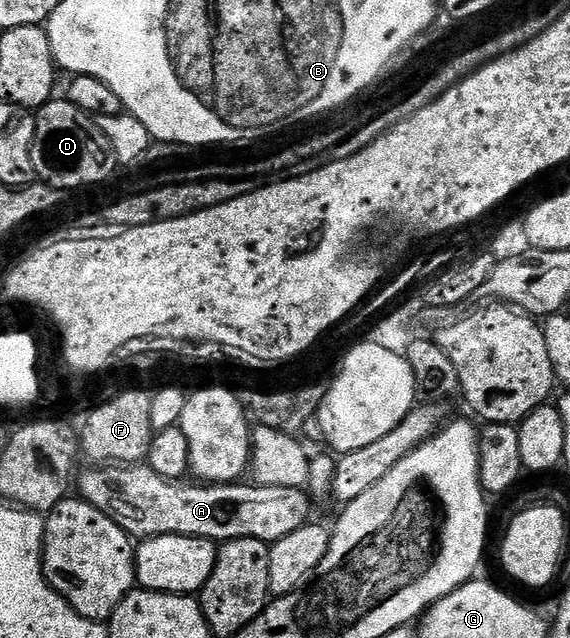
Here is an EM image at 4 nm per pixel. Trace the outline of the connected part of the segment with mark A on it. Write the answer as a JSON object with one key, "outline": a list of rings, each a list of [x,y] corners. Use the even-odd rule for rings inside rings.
{"outline":[[[89,465],[86,471],[76,476],[75,487],[80,498],[87,500],[99,509],[115,525],[119,525],[134,540],[150,539],[156,535],[178,535],[179,537],[199,537],[211,539],[220,545],[228,539],[258,539],[270,545],[277,543],[287,533],[310,522],[308,490],[299,487],[280,487],[279,485],[254,485],[252,482],[211,483],[198,485],[196,482],[164,479],[148,465]]]}

